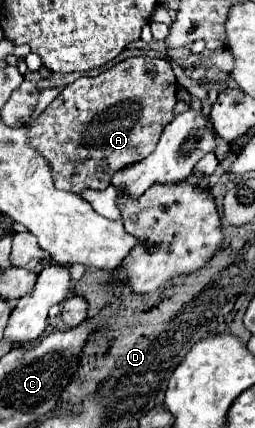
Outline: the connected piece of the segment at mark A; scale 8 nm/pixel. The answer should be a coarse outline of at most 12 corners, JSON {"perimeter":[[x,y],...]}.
{"perimeter":[[170,61],[66,85],[28,129],[56,187],[106,189],[174,117]]}

